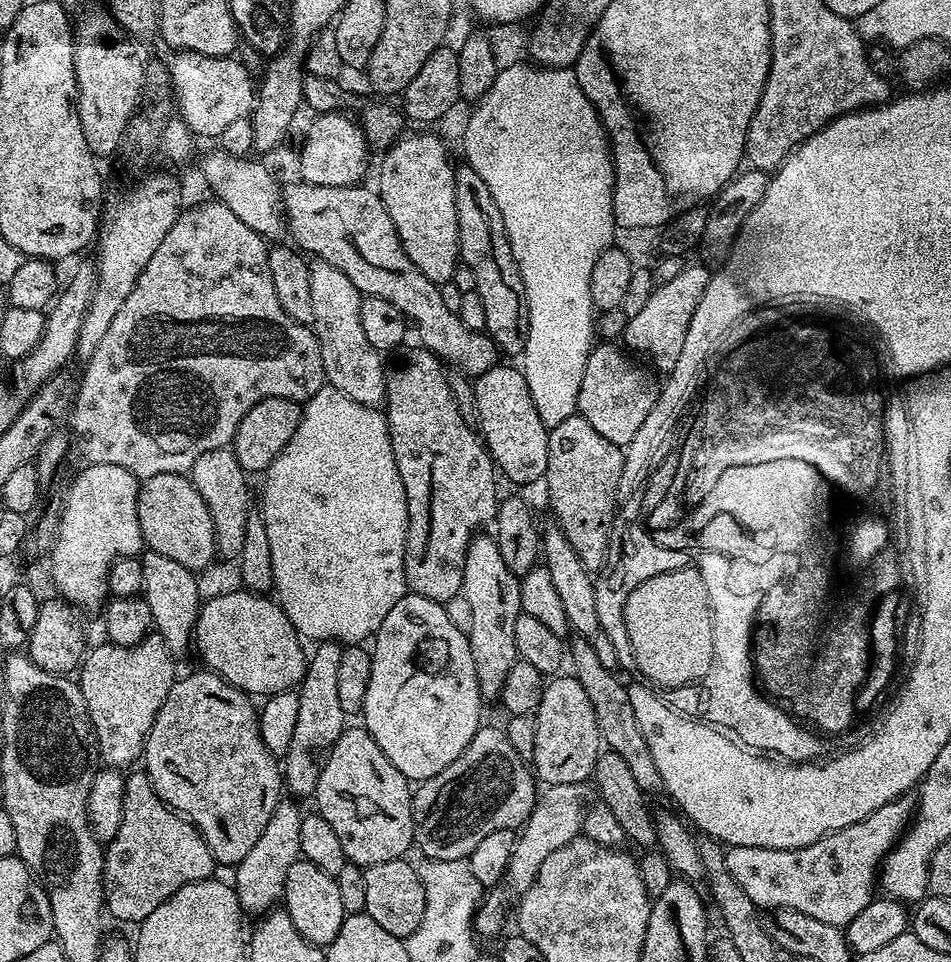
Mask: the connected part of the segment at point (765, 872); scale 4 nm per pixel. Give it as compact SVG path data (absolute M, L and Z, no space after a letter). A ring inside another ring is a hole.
M905 794L874 810L869 816L862 818L862 822L846 826L840 832L831 832L829 836L818 838L818 842L810 842L810 846L805 848L735 846L730 852L728 869L730 874L734 874L734 882L738 882L742 890L746 890L750 902L754 902L757 908L793 908L802 914L810 914L810 918L818 918L818 922L844 928L861 910L866 910L866 906L874 898L872 887L877 887L878 869L884 857L896 847L897 840L904 835L913 816L913 797Z

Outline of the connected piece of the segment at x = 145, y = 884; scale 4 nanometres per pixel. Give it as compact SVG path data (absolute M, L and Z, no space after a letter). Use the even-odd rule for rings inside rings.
M137 770L124 782L124 801L122 802L122 826L118 826L118 834L107 841L104 853L104 902L109 917L116 920L145 920L170 894L174 894L182 886L193 884L199 880L209 879L213 875L214 861L212 851L200 836L191 820L181 813L173 812L165 804L164 799L154 790L148 773Z

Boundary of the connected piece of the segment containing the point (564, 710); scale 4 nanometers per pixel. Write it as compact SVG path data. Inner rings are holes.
M567 675L545 683L542 699L534 713L538 729L530 762L535 777L547 787L587 781L602 751L600 731L590 698L575 675Z

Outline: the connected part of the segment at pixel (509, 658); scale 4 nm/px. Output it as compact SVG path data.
M507 566L500 572L504 578L504 592L465 591L462 596L462 600L468 603L468 645L474 654L474 670L478 674L480 694L485 701L501 699L510 666L514 666L518 659L514 646L514 622L518 622L522 615L519 602L521 581L511 570Z

